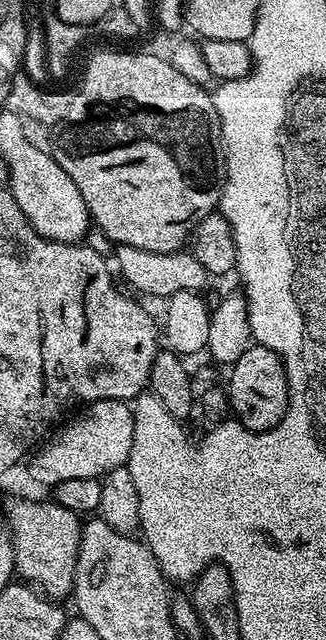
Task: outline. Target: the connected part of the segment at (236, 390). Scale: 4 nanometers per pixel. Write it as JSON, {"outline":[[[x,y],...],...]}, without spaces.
{"outline":[[[252,345],[245,353],[241,353],[241,357],[237,360],[236,363],[230,368],[231,371],[231,384],[226,384],[225,390],[228,395],[231,397],[231,410],[233,412],[234,418],[239,418],[245,426],[248,427],[248,432],[258,433],[261,431],[271,431],[280,421],[287,415],[287,370],[283,367],[283,361],[279,358],[277,353],[273,353],[268,347],[261,347],[258,345]]]}

